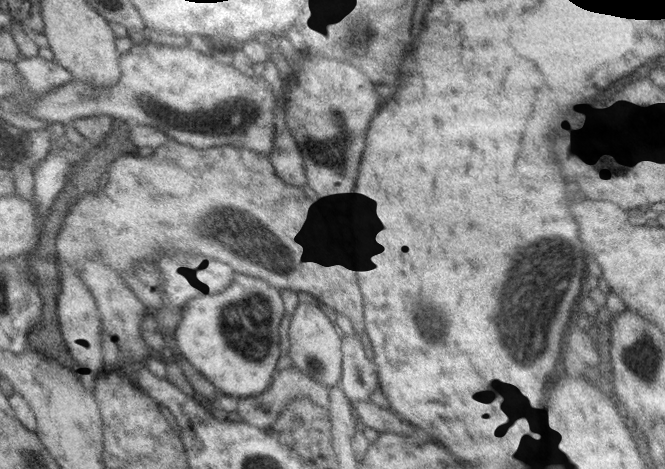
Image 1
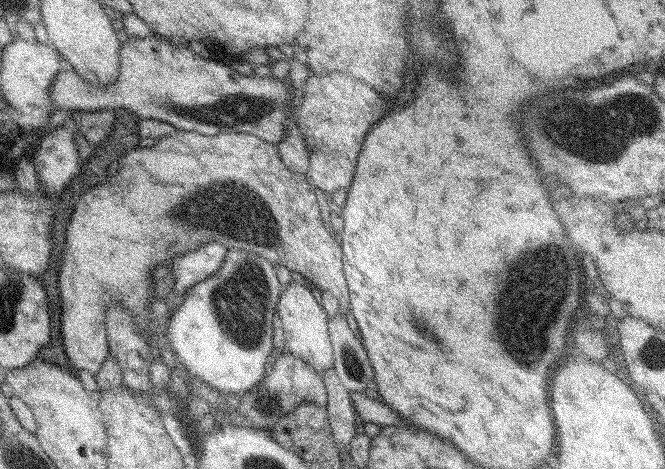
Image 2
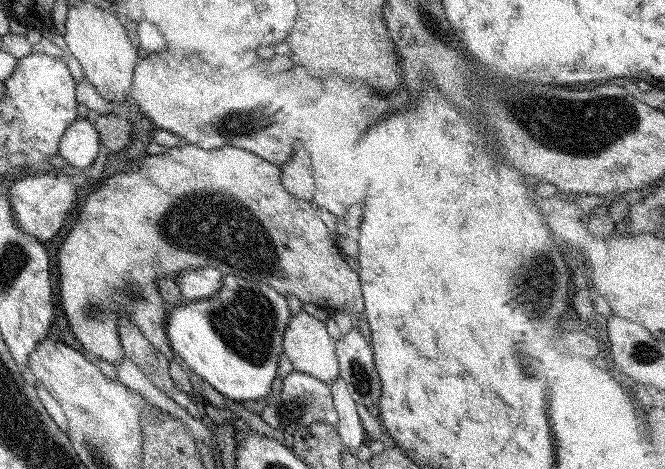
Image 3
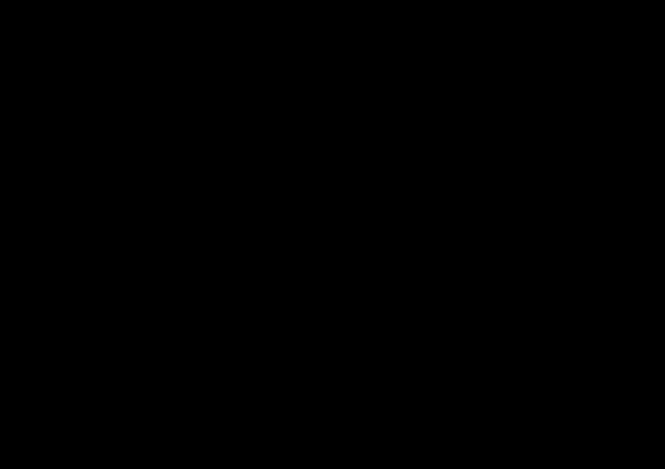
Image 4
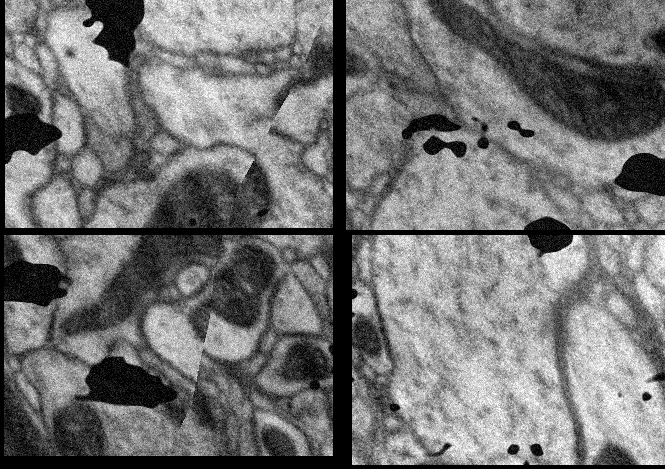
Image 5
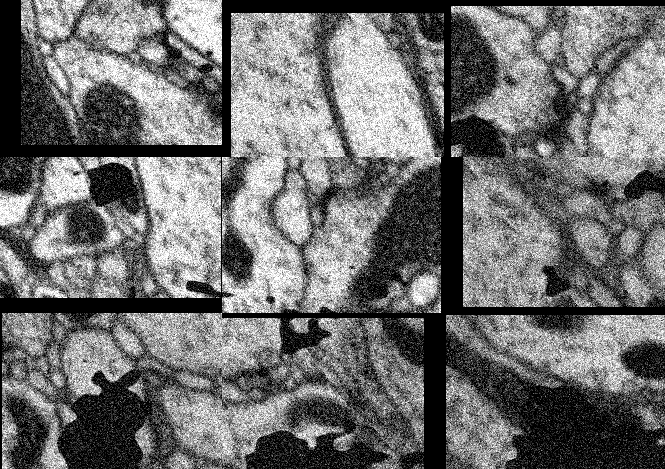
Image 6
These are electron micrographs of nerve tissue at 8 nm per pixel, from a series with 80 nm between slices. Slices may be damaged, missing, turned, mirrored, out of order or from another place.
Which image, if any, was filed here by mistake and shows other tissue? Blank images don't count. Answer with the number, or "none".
none

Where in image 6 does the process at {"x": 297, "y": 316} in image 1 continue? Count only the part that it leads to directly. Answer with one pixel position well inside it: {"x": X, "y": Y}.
{"x": 63, "y": 180}

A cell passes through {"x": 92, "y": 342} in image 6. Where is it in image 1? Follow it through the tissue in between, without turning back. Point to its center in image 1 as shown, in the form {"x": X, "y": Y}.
{"x": 81, "y": 41}

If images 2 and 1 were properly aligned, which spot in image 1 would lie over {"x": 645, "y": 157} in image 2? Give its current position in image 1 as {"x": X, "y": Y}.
{"x": 657, "y": 172}

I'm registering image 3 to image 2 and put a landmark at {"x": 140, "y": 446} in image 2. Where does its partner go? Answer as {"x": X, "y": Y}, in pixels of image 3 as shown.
{"x": 169, "y": 446}

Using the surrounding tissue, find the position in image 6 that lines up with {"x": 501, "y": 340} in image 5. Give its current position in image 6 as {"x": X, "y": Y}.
{"x": 271, "y": 71}

